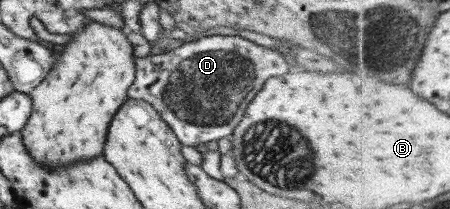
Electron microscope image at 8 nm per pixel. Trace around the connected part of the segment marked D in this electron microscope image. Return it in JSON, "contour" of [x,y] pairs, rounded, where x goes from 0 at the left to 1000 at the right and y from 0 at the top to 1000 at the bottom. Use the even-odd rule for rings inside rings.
{"contour":[[[531,167],[449,172],[378,249],[300,273],[300,316],[302,388],[282,464],[340,502],[400,684],[433,703],[516,641],[591,378],[644,330],[633,230],[591,230]]]}

